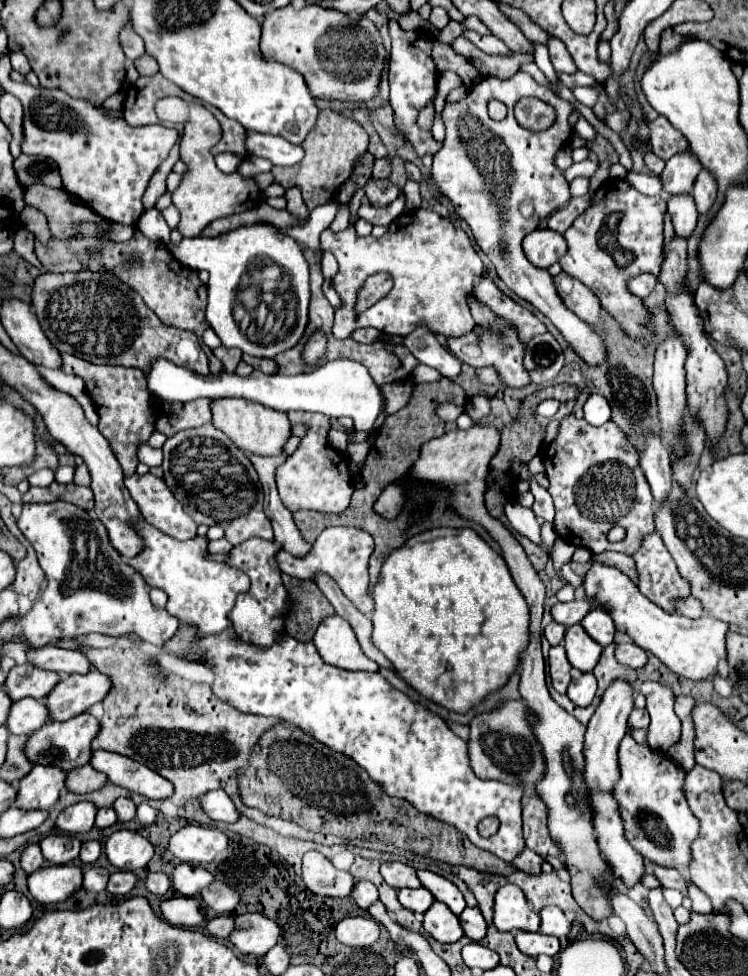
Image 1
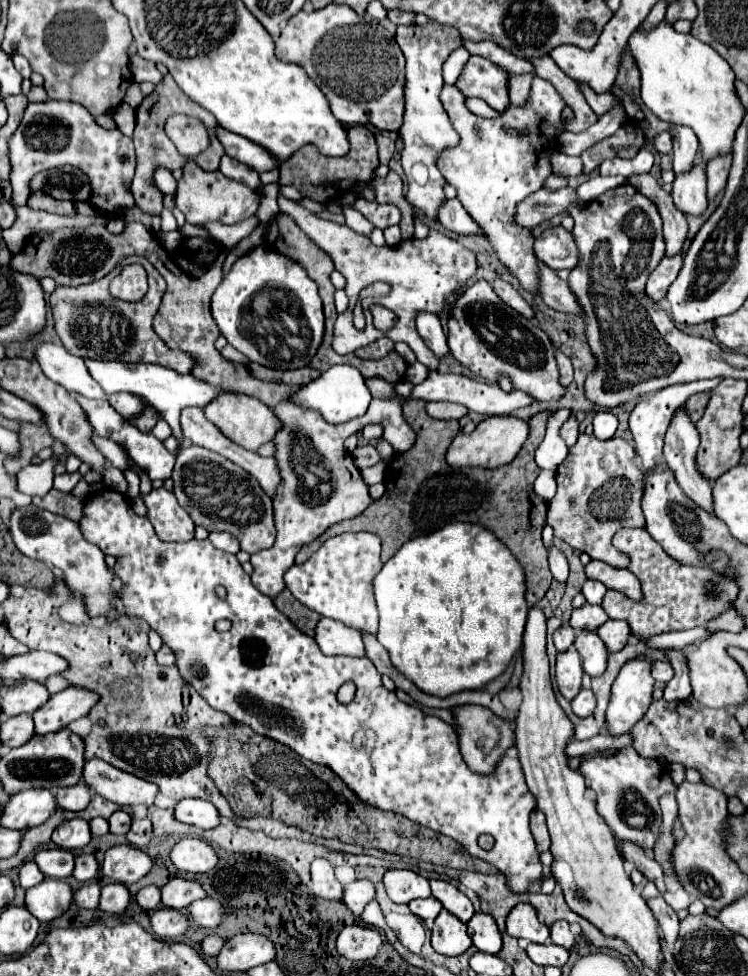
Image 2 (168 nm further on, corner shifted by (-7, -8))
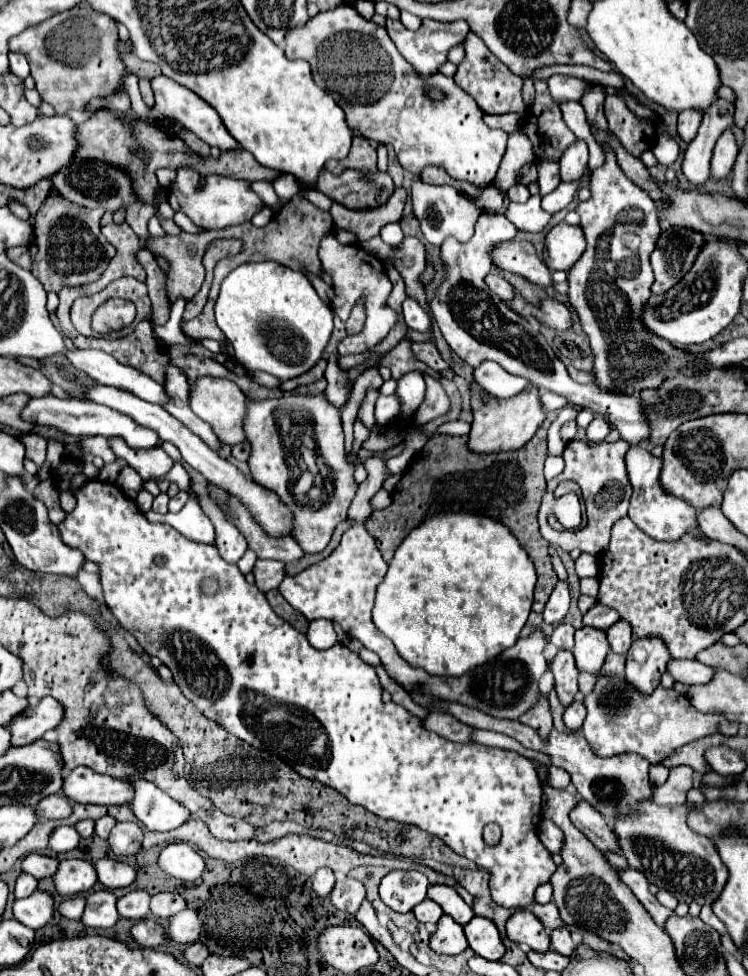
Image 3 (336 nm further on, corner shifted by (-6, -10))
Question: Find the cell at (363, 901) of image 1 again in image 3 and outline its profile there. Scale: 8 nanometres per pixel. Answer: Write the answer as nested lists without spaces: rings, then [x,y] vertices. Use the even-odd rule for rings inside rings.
[[[355,879],[337,881],[331,891],[331,901],[337,909],[355,915],[365,899],[365,885]]]

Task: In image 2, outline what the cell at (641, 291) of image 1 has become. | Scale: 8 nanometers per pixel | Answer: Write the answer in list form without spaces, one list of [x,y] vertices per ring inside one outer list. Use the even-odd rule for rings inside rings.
[[[678,253],[676,257],[664,255],[660,265],[648,277],[648,283],[646,283],[648,297],[654,301],[662,301],[666,295],[666,289],[672,285],[680,269],[682,269],[682,253]]]

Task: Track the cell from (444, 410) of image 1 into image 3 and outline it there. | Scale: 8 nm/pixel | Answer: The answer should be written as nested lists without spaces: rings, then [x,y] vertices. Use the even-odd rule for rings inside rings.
[[[429,375],[425,377],[425,381],[427,381],[427,393],[425,393],[421,407],[415,413],[415,419],[413,419],[415,425],[423,425],[423,423],[433,421],[441,415],[447,415],[451,411],[451,401],[449,401],[447,393],[443,391],[441,383]]]

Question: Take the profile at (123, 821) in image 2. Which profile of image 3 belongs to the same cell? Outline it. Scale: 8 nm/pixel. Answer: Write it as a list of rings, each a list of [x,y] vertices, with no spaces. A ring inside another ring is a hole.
[[[101,817],[101,819],[95,821],[95,833],[99,837],[107,839],[109,837],[109,831],[115,827],[115,823],[117,823],[117,819],[113,819],[113,817]]]

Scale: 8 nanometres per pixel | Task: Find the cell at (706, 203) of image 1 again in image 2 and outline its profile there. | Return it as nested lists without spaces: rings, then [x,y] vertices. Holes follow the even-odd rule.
[[[728,153],[728,157],[714,157],[712,161],[708,161],[708,165],[706,165],[708,199],[714,199],[716,193],[720,193],[726,187],[730,165],[732,165],[732,153]]]

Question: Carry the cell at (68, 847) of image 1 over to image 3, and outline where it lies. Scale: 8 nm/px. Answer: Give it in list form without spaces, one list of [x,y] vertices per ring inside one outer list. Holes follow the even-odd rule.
[[[31,853],[23,859],[23,871],[31,873],[35,879],[53,877],[57,873],[57,867],[59,867],[59,859],[39,855],[39,853]]]

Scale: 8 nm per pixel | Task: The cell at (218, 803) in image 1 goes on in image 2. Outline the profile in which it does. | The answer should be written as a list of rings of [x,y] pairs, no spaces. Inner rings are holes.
[[[184,799],[174,805],[174,817],[180,823],[194,825],[200,829],[212,829],[220,823],[218,809],[204,799]]]

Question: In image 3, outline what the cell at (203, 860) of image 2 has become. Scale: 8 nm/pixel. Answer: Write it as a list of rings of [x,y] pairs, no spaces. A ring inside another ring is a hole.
[[[171,843],[161,851],[159,867],[181,881],[195,881],[205,871],[205,861],[189,843]]]

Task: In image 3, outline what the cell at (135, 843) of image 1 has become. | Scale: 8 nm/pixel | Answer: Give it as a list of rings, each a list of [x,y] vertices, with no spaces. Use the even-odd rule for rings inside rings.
[[[111,857],[99,859],[99,861],[95,863],[95,869],[97,869],[99,881],[101,881],[107,889],[129,887],[129,885],[135,881],[135,877],[137,877],[135,867],[131,867],[131,865],[125,863],[125,861],[111,859]]]

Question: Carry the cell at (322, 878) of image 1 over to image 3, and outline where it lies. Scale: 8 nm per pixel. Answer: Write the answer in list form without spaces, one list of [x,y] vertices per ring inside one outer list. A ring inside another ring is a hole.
[[[327,867],[317,869],[317,873],[313,875],[313,891],[315,891],[315,895],[317,897],[327,897],[333,887],[335,887],[333,871],[327,869]]]

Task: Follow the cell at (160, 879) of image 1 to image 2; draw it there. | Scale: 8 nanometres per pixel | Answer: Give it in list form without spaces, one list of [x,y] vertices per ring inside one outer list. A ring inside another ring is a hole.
[[[148,885],[144,889],[140,889],[134,895],[134,901],[142,907],[142,909],[156,909],[160,905],[160,889],[154,885]]]

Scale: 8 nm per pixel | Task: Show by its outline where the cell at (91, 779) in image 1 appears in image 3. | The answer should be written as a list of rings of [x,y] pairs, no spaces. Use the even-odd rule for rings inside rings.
[[[63,793],[49,795],[47,799],[41,799],[39,805],[35,807],[39,819],[67,819],[73,813],[71,801]]]

